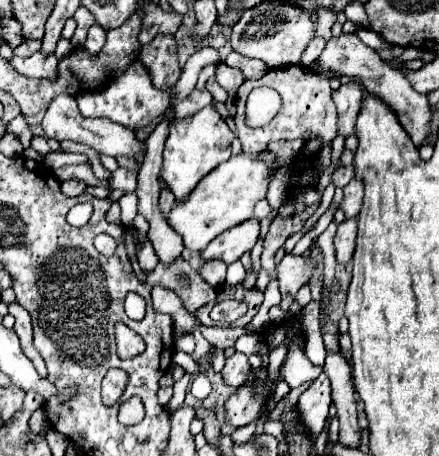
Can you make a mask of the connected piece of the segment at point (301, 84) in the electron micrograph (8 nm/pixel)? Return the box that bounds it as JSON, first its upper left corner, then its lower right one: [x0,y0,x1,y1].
[234,66,338,152]

